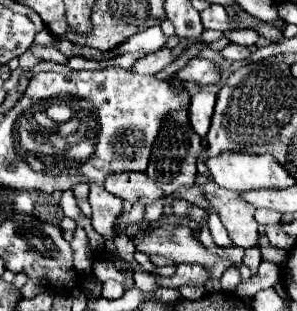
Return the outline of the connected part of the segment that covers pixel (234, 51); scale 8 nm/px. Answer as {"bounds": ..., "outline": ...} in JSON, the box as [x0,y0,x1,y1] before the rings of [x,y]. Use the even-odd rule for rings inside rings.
{"bounds":[220,43,250,61],"outline":[[[230,43],[230,45],[226,45],[226,47],[220,51],[220,55],[222,55],[224,59],[228,59],[228,61],[244,61],[244,59],[248,59],[250,51],[248,51],[246,47],[240,47],[240,45]]]}

